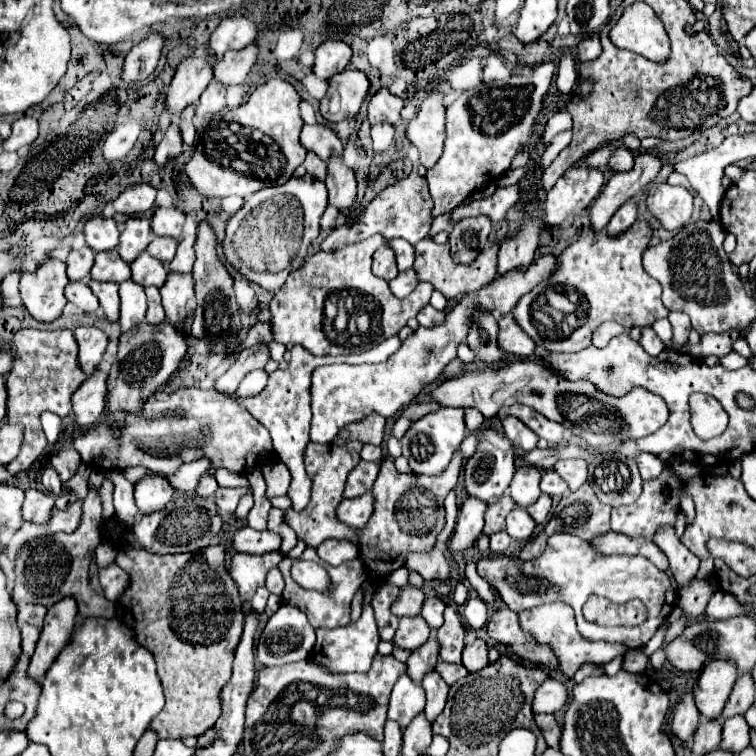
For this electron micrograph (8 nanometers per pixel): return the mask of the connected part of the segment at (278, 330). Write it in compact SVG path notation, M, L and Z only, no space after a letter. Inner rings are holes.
M376 234L366 241L308 257L306 265L298 273L290 273L284 287L270 301L274 341L302 345L314 355L348 355L368 351L396 335L410 317L416 317L428 305L434 289L428 283L418 283L408 297L394 297L388 283L370 271L374 251L385 244Z

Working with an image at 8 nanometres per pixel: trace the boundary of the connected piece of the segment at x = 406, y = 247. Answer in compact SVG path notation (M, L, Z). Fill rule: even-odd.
M393 239L390 244L396 255L398 268L410 268L415 260L415 248L404 239Z

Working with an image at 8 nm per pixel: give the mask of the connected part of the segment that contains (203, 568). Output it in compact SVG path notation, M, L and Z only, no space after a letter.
M210 545L194 553L178 555L158 555L142 549L122 549L118 551L116 565L124 569L130 577L126 591L120 595L120 617L132 627L136 641L146 647L158 665L158 677L164 687L166 705L152 719L150 727L160 733L162 739L184 739L200 737L210 727L214 727L216 717L220 717L220 689L232 675L234 649L240 643L244 613L240 597L236 593L236 583L228 577L224 565L224 549L220 545Z

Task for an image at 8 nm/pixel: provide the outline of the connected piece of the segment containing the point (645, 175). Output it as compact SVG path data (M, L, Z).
M638 153L634 159L634 167L630 171L624 173L614 173L606 183L604 189L600 193L600 197L596 197L596 201L590 207L590 225L600 231L608 225L610 217L616 213L616 209L640 195L644 191L644 187L656 179L656 175L662 169L662 159L658 155L652 153Z

